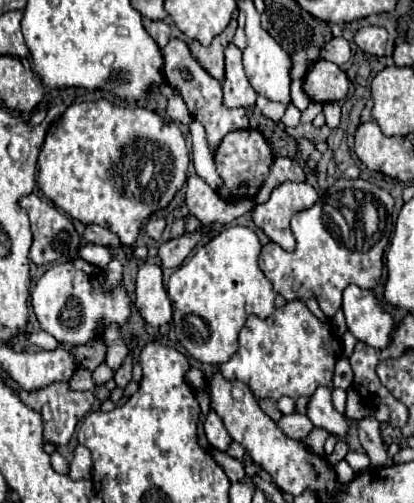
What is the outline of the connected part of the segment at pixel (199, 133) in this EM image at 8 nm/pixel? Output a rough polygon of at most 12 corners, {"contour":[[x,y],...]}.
{"contour":[[189,125],[193,137],[193,165],[213,189],[223,181],[215,171],[205,129]]}

